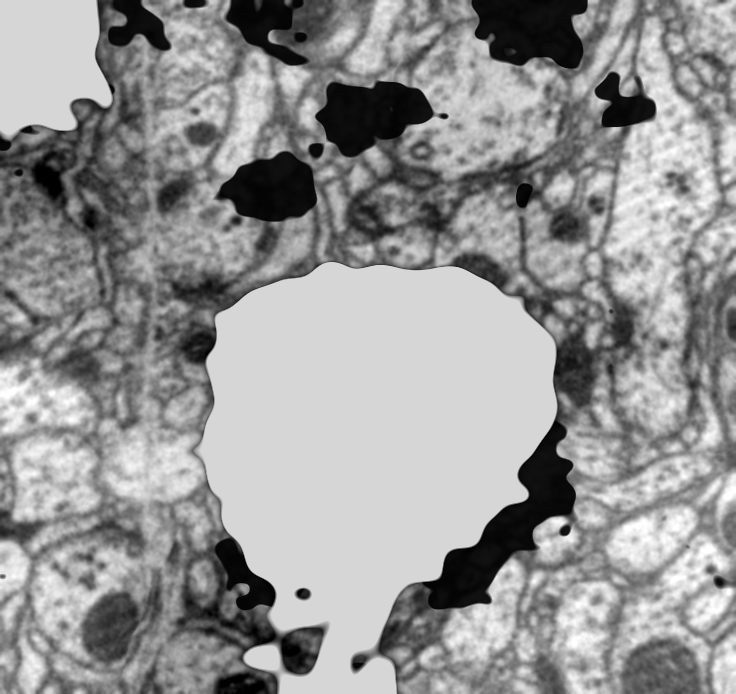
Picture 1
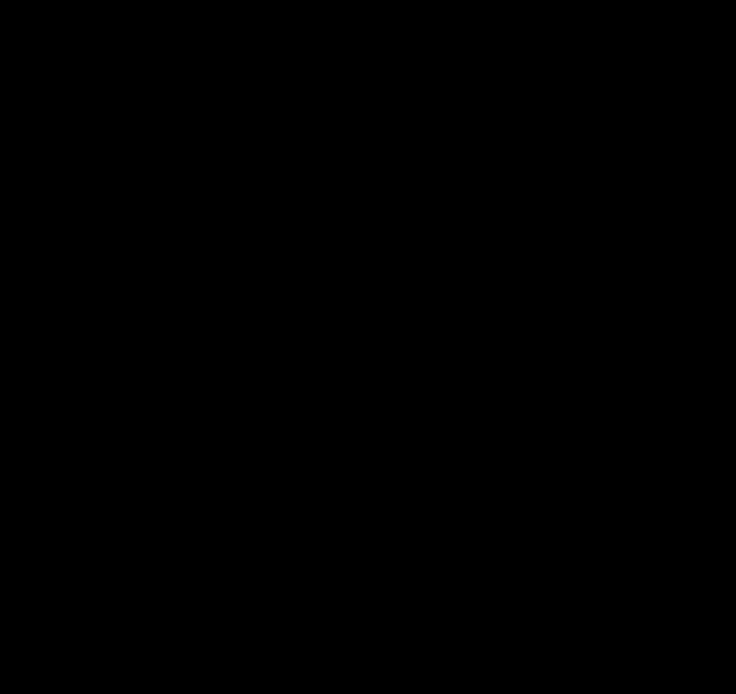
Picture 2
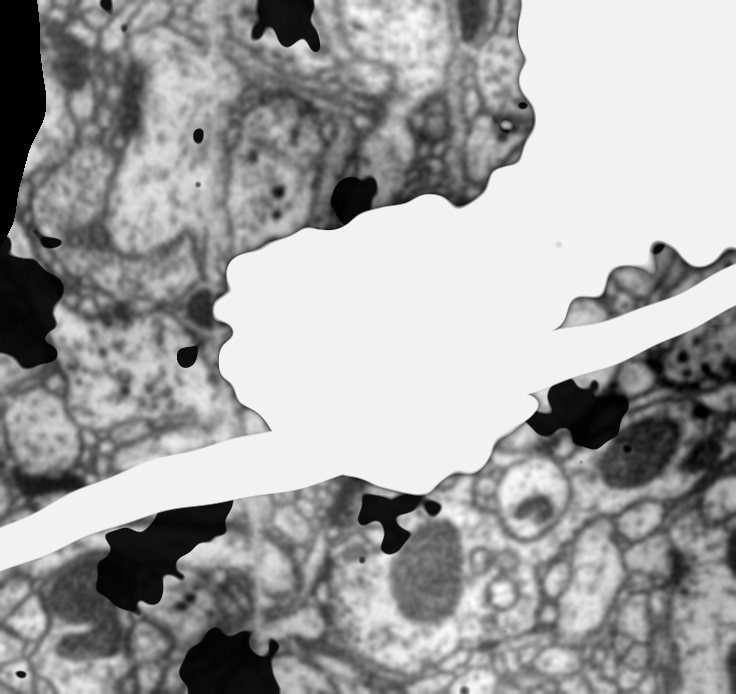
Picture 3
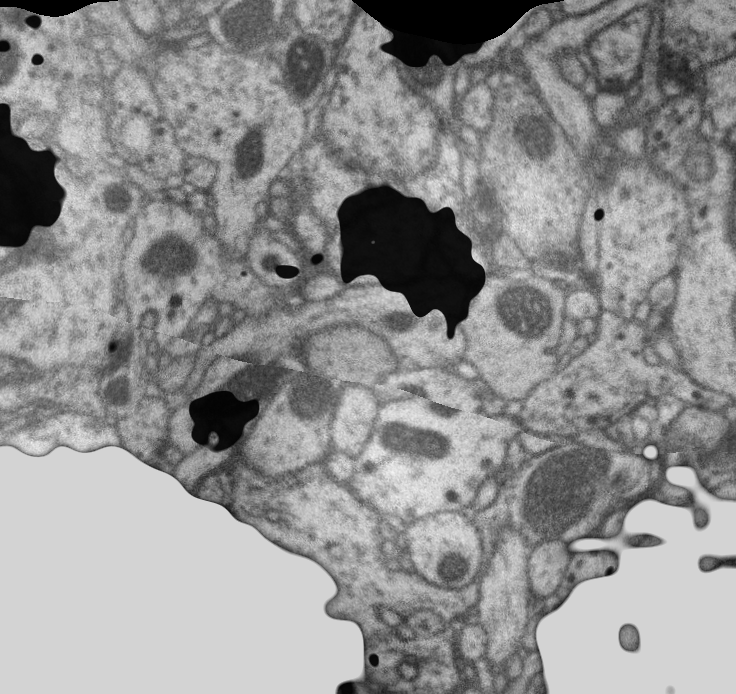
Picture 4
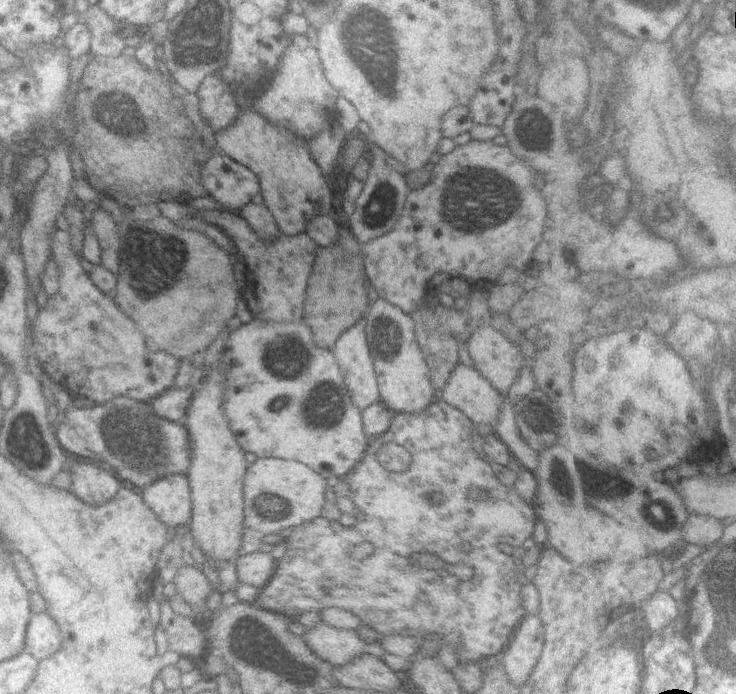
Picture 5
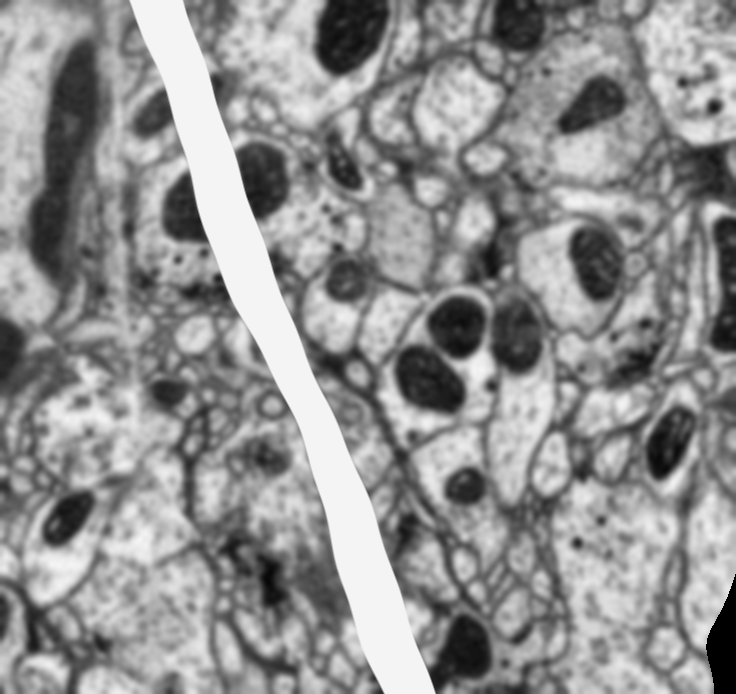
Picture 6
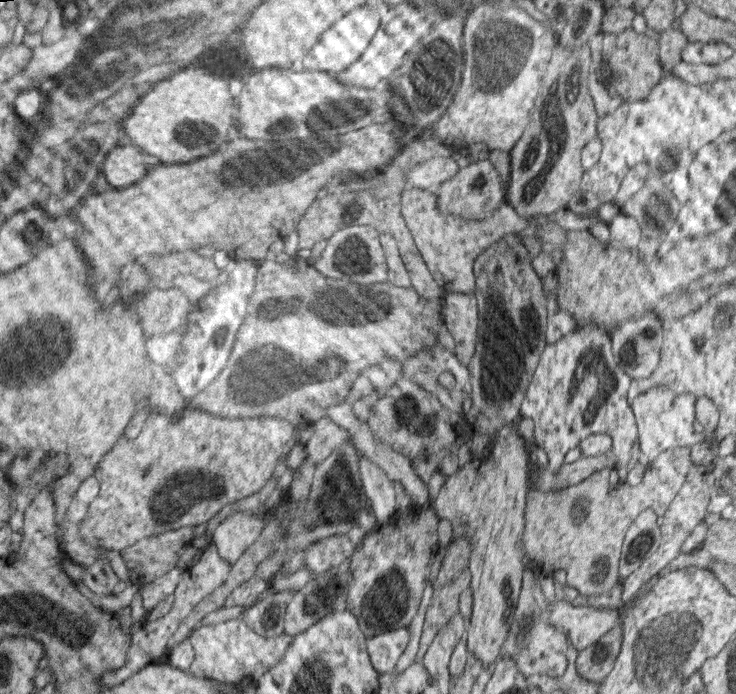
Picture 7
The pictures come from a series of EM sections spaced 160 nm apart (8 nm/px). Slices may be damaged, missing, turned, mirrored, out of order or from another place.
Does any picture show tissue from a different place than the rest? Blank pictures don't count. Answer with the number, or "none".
7

